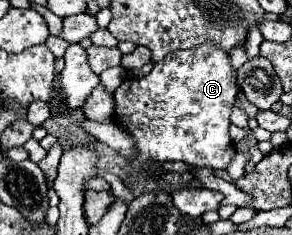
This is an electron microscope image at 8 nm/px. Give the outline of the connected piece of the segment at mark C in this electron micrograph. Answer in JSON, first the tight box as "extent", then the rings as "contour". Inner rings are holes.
{"extent":[115,41,237,173],"contour":[[[213,41],[169,53],[149,75],[125,79],[115,91],[115,115],[133,135],[139,149],[139,171],[157,173],[149,161],[183,161],[193,167],[227,169],[235,155],[229,137],[229,115],[237,97],[229,53]]]}

